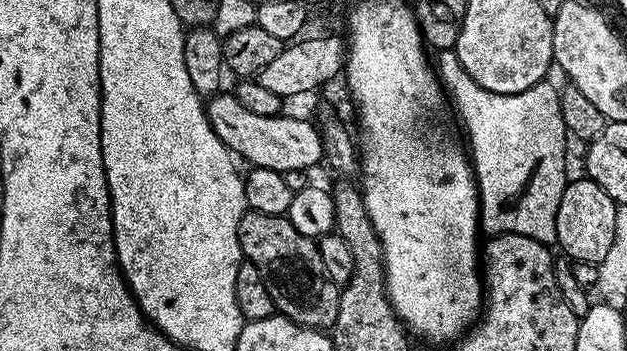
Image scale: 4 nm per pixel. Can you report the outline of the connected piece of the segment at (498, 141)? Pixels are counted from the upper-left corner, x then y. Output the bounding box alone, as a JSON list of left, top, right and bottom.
[435,50,567,245]

